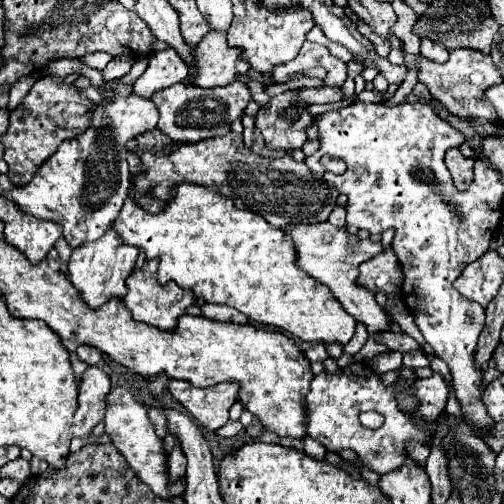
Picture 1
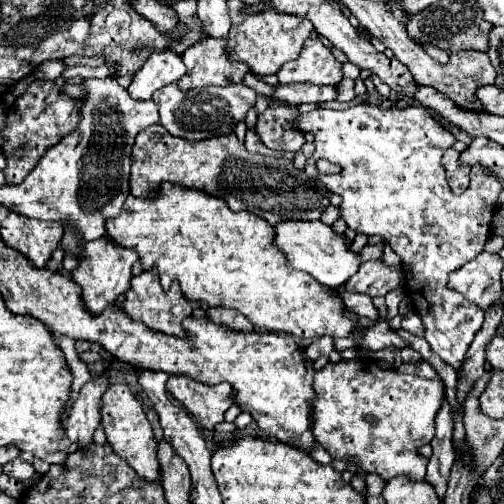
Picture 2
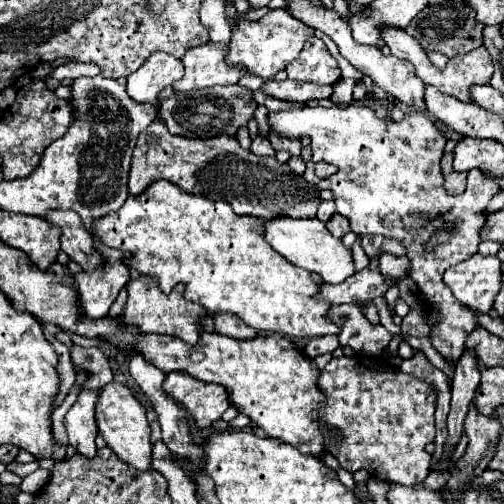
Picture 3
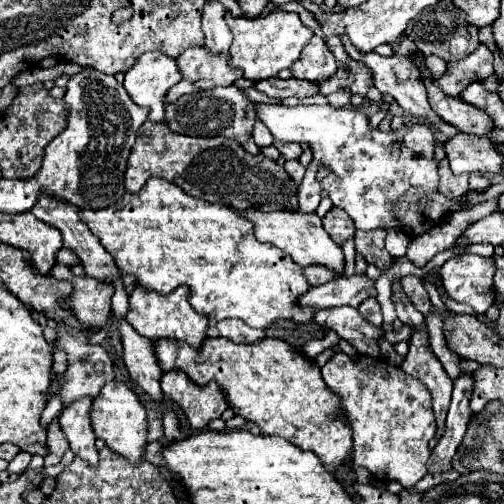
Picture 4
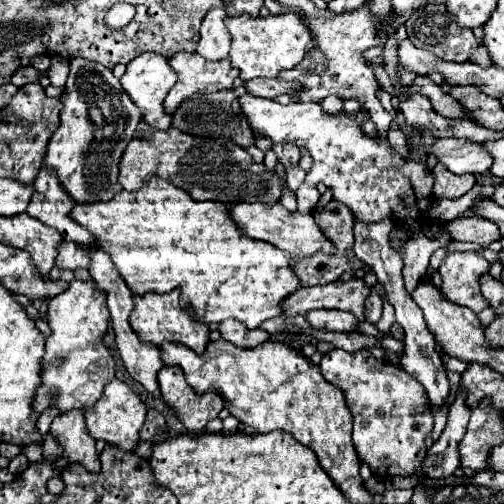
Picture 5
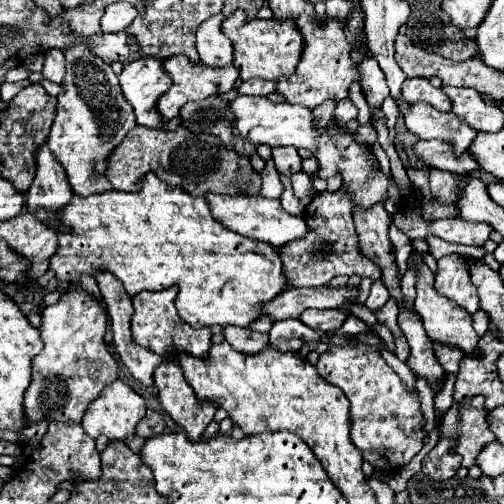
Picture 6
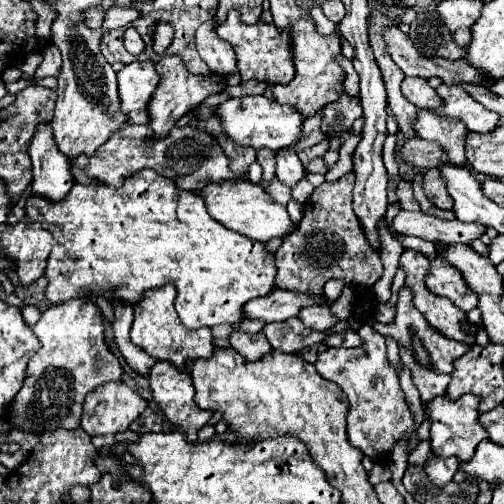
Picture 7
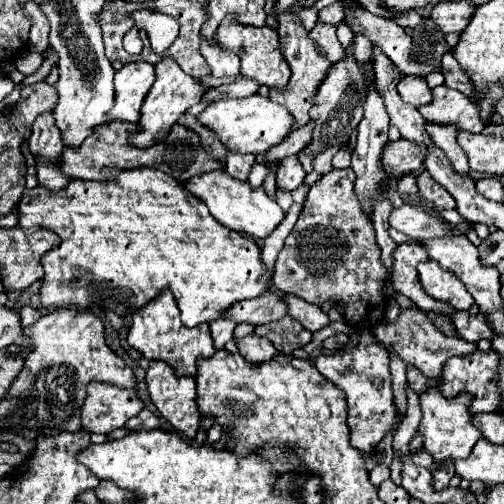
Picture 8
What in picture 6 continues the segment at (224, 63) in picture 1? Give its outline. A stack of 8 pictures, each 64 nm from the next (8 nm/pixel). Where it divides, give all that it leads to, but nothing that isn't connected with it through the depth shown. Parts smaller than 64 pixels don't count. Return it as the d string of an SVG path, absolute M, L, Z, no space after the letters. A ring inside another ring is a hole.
M178 54L178 56L172 56L168 60L164 60L164 68L168 68L170 76L172 76L172 86L170 90L158 100L158 112L162 114L164 120L170 120L170 118L176 118L180 108L190 102L190 100L202 100L206 96L212 96L212 94L222 94L222 92L228 92L236 78L238 78L238 72L234 66L228 66L228 68L208 68L206 64L192 64L184 54Z

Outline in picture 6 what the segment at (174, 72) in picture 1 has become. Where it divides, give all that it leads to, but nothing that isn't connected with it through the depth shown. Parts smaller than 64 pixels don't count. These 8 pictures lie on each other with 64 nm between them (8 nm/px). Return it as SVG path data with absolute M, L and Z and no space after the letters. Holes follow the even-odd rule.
M142 56L140 60L126 64L120 74L120 86L126 100L134 106L140 126L166 130L181 125L179 117L166 122L160 120L160 114L156 112L156 100L172 86L172 78L164 70L160 58Z

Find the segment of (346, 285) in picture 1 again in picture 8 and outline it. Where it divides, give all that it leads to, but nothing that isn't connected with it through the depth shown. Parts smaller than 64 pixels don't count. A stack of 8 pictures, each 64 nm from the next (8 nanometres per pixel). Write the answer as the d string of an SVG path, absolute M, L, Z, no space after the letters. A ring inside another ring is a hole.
M222 170L196 176L188 180L184 188L190 190L196 198L200 198L220 224L228 226L230 230L244 232L254 240L264 240L266 236L270 236L286 216L284 210L276 204L276 200L268 198L264 188L252 188L248 182L240 182Z

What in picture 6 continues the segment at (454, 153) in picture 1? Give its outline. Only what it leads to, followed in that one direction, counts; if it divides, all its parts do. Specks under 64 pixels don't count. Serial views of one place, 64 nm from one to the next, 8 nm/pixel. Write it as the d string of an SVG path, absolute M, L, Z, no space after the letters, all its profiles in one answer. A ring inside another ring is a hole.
M438 168L430 170L430 190L436 200L446 202L446 204L454 204L460 196L460 188L462 188L462 182L458 180L456 174L444 172Z

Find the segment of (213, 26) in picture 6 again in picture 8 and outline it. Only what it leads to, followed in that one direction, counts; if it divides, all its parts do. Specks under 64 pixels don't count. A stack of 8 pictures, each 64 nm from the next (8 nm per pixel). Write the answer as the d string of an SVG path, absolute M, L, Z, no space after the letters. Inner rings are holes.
M200 40L200 54L206 58L208 66L212 68L212 76L222 78L222 76L240 76L240 60L234 52L228 52L228 48L224 48L218 42Z

